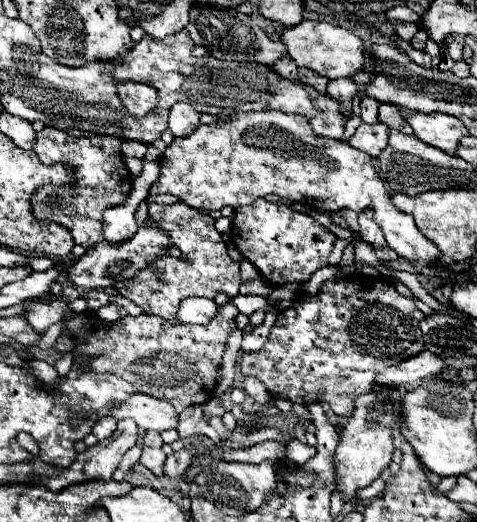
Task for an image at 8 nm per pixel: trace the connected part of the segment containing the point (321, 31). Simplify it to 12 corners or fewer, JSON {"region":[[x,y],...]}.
{"region":[[328,22],[282,30],[290,58],[328,78],[364,68],[364,42]]}

